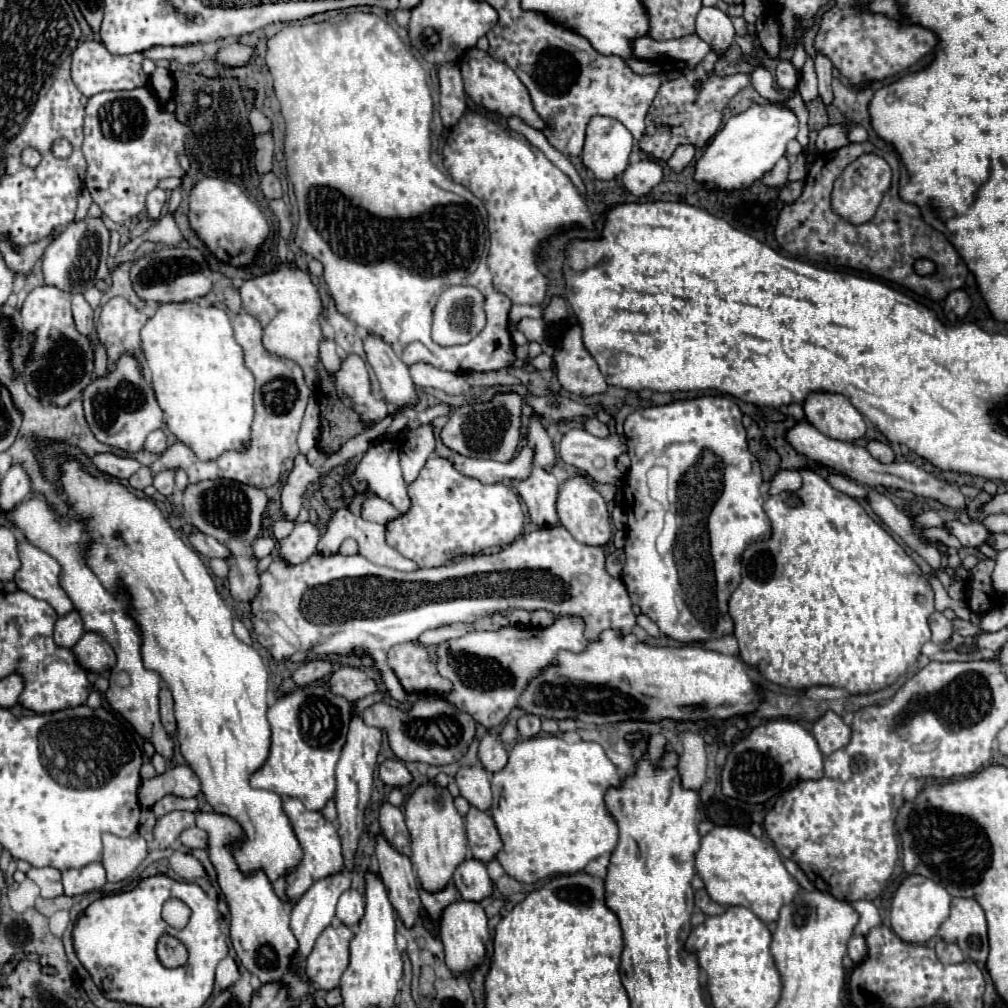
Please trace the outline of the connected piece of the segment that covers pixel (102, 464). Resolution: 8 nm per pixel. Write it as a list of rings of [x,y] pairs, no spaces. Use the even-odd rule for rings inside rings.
[[[112,453],[96,455],[96,457],[92,459],[92,465],[94,465],[98,471],[102,471],[102,473],[114,477],[114,479],[120,479],[120,481],[122,481],[122,479],[130,479],[130,477],[140,469],[140,463],[138,463],[138,461],[128,459],[128,457],[116,457],[116,455],[112,455]]]

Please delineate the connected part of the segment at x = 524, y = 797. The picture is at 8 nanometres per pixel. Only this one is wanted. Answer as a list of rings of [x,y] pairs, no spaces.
[[[575,731],[571,732],[570,741],[569,732],[542,734],[518,741],[510,749],[508,765],[504,769],[504,789],[498,807],[492,809],[492,817],[504,843],[504,849],[496,855],[496,861],[520,883],[536,883],[556,873],[578,873],[586,867],[586,863],[604,853],[612,853],[616,847],[618,825],[606,809],[604,795],[610,787],[618,787],[622,777],[598,743],[582,740]]]

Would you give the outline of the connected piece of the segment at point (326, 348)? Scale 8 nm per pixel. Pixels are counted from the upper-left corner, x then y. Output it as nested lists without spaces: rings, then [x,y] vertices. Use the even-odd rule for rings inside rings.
[[[324,337],[322,339],[322,343],[320,343],[320,359],[322,359],[322,363],[324,363],[324,367],[326,367],[326,371],[332,375],[336,369],[338,369],[338,365],[340,365],[340,357],[338,357],[338,353],[336,353],[336,343],[332,341],[332,339],[328,339],[328,337]]]

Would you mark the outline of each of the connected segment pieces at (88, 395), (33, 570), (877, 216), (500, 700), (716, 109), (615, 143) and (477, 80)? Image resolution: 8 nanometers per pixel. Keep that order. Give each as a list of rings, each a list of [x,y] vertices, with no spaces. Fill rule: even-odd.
[[[122,355],[116,363],[116,371],[102,379],[94,379],[82,393],[84,417],[92,435],[110,447],[136,453],[144,447],[146,437],[162,427],[162,409],[156,403],[154,391],[146,379],[142,379],[138,361],[130,355]]]
[[[26,539],[18,543],[18,557],[22,567],[14,575],[14,583],[20,591],[48,601],[58,615],[66,615],[70,609],[74,609],[72,601],[60,587],[58,561],[54,561],[48,553],[34,547]]]
[[[870,141],[848,143],[842,149],[818,153],[816,159],[810,163],[802,195],[794,203],[784,205],[780,211],[778,225],[776,225],[776,241],[794,257],[802,257],[814,263],[834,261],[834,265],[860,269],[870,275],[880,275],[886,281],[894,281],[906,289],[912,289],[918,295],[934,295],[936,291],[936,301],[944,299],[946,293],[964,287],[968,267],[962,261],[962,257],[956,253],[952,243],[922,219],[918,205],[900,199],[898,175],[900,175],[900,163],[896,153],[878,149]],[[866,153],[878,153],[880,157],[888,159],[890,167],[894,169],[894,181],[890,191],[884,195],[878,211],[874,213],[874,217],[866,223],[854,225],[844,221],[838,213],[832,211],[830,197],[832,197],[832,185],[846,169],[846,165],[850,165],[854,159]],[[920,259],[932,261],[936,265],[936,271],[926,277],[918,275],[914,271],[914,263]],[[954,267],[956,267],[956,279],[954,279]]]
[[[558,617],[554,625],[546,629],[520,629],[520,627],[504,627],[500,631],[474,631],[460,639],[452,639],[448,643],[442,643],[438,647],[438,671],[442,677],[450,679],[454,683],[454,691],[448,693],[444,699],[458,705],[458,709],[470,713],[476,723],[484,727],[498,727],[504,723],[504,719],[516,709],[518,697],[528,687],[528,683],[538,677],[546,667],[556,665],[558,651],[566,649],[572,653],[580,653],[586,649],[584,635],[582,635],[582,619],[580,617]]]
[[[711,51],[695,69],[684,73],[678,79],[664,81],[646,115],[646,127],[648,127],[646,137],[638,143],[644,153],[652,155],[654,159],[668,161],[678,145],[692,143],[702,147],[710,137],[714,137],[714,133],[722,123],[722,109],[726,107],[730,97],[740,93],[750,83],[750,77],[742,73],[730,77],[716,75],[714,66],[717,59],[717,55]],[[696,83],[700,83],[702,89],[696,89],[694,87]]]
[[[592,117],[586,129],[582,161],[596,179],[614,179],[628,167],[632,141],[632,133],[620,121]]]
[[[474,47],[474,49],[468,49],[462,55],[462,59],[458,61],[458,67],[462,71],[464,91],[478,107],[482,107],[486,111],[492,111],[492,113],[498,113],[504,119],[520,117],[526,125],[530,125],[538,131],[548,127],[548,123],[534,111],[528,89],[522,85],[522,81],[516,77],[516,73],[508,65],[504,65],[500,61],[494,61],[486,51],[480,51],[480,49]]]

